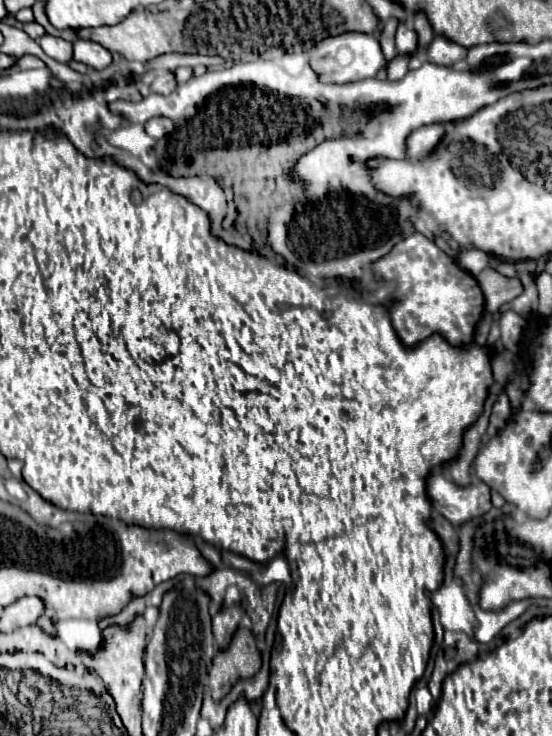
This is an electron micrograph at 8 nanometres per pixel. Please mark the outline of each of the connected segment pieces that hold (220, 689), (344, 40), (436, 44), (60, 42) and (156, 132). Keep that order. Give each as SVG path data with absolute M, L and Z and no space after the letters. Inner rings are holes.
M239 628L225 652L217 652L209 672L209 688L215 702L237 684L239 678L253 678L261 668L261 654L257 650L251 630Z
M343 32L343 36L327 36L327 40L315 44L315 48L311 48L307 54L309 66L323 84L347 84L367 80L377 76L377 72L385 66L385 58L377 38L363 32Z
M435 36L435 40L431 42L427 50L427 60L433 64L443 64L443 66L453 66L465 56L467 56L467 50L463 46L449 42L447 38L441 38L441 36Z
M45 34L41 40L39 40L43 52L47 56L51 56L53 60L59 60L61 64L67 64L73 56L73 44L63 40L63 38L55 38L51 34Z
M159 116L159 118L151 118L147 124L145 124L145 132L153 138L163 138L167 136L169 132L173 132L173 122L165 116Z

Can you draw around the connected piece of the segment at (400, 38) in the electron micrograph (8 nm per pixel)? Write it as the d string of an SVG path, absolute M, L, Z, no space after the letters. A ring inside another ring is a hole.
M405 24L397 26L395 42L397 42L397 52L403 54L403 56L405 54L413 54L417 50L417 34L415 34L415 30L411 30Z

